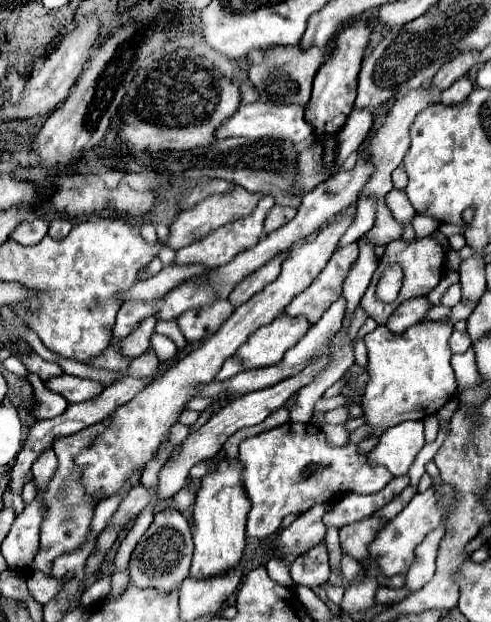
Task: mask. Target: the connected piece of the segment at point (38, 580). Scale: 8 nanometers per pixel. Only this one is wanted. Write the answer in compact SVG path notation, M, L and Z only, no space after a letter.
M37 571L27 575L27 585L31 596L41 605L47 604L63 588L67 579L74 577L74 572L68 572L60 580L48 577Z

